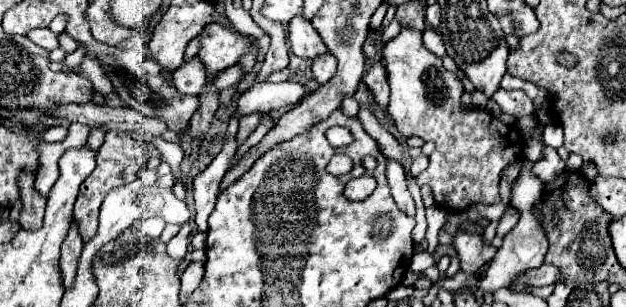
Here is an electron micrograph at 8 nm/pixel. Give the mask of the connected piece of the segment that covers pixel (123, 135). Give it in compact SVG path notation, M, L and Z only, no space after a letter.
M109 131L105 135L104 143L98 151L98 161L96 161L96 169L90 173L90 177L80 185L80 193L78 199L74 203L74 219L78 223L78 231L86 241L90 241L96 235L98 229L98 209L104 201L104 197L126 183L132 183L138 175L138 171L142 169L142 165L150 159L150 151L136 141L132 135L124 131Z

